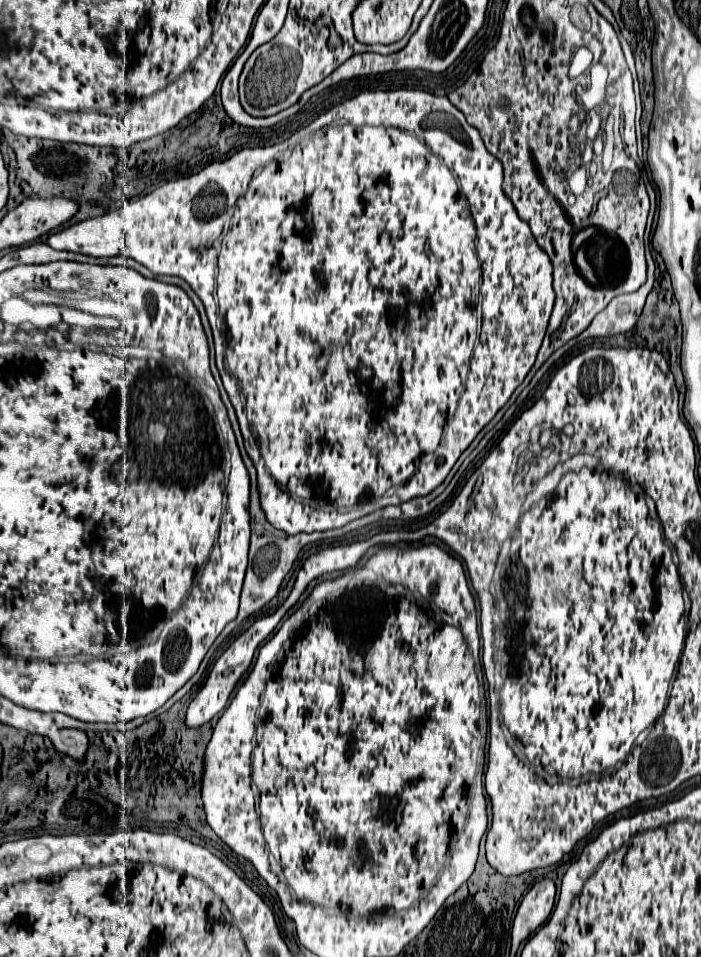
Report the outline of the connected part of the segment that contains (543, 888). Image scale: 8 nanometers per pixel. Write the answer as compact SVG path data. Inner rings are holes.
M542 879L522 897L514 917L512 939L528 939L538 927L546 923L552 913L556 897L556 885L552 879Z

